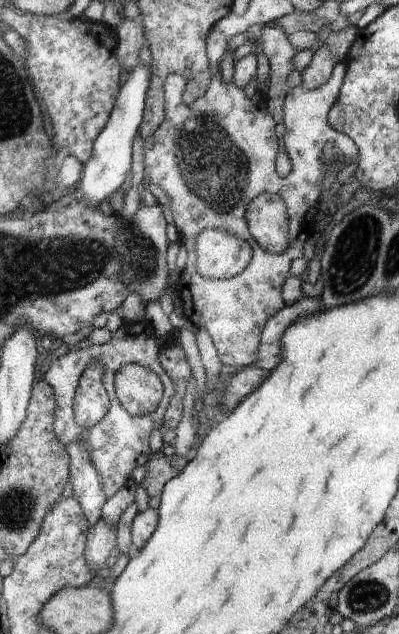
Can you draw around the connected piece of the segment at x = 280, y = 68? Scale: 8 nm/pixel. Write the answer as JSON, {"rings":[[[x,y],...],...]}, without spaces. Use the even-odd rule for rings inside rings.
{"rings":[[[271,23],[257,25],[258,31],[260,31],[260,47],[262,47],[262,53],[266,55],[270,65],[270,86],[267,87],[267,110],[270,117],[274,120],[275,124],[283,123],[283,100],[286,97],[290,87],[288,86],[288,75],[295,69],[294,56],[297,51],[292,47],[287,35],[282,30],[282,27],[269,27]]]}

